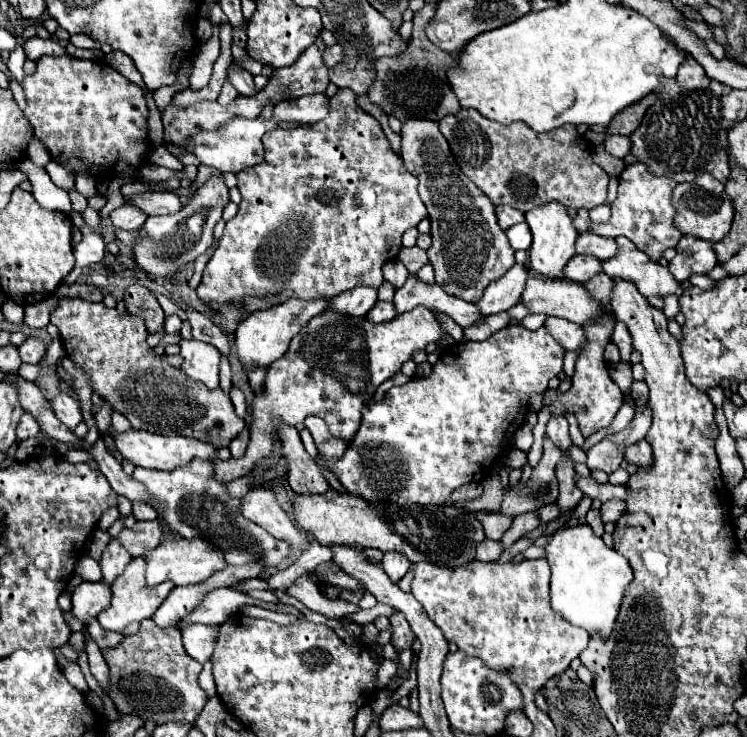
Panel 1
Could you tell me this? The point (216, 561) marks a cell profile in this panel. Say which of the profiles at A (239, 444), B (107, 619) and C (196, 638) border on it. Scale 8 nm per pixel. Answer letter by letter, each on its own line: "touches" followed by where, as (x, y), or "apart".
A: apart
B: touches (145, 577)
C: apart

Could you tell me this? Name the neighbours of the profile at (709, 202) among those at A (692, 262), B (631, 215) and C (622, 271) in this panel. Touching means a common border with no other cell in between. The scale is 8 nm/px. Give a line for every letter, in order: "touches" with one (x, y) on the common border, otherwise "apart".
A: touches (700, 237)
B: touches (677, 211)
C: apart

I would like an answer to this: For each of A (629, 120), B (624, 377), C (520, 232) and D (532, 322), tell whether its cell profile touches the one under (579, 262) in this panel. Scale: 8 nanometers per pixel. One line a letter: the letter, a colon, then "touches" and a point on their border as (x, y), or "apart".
A: apart
B: apart
C: apart
D: apart

